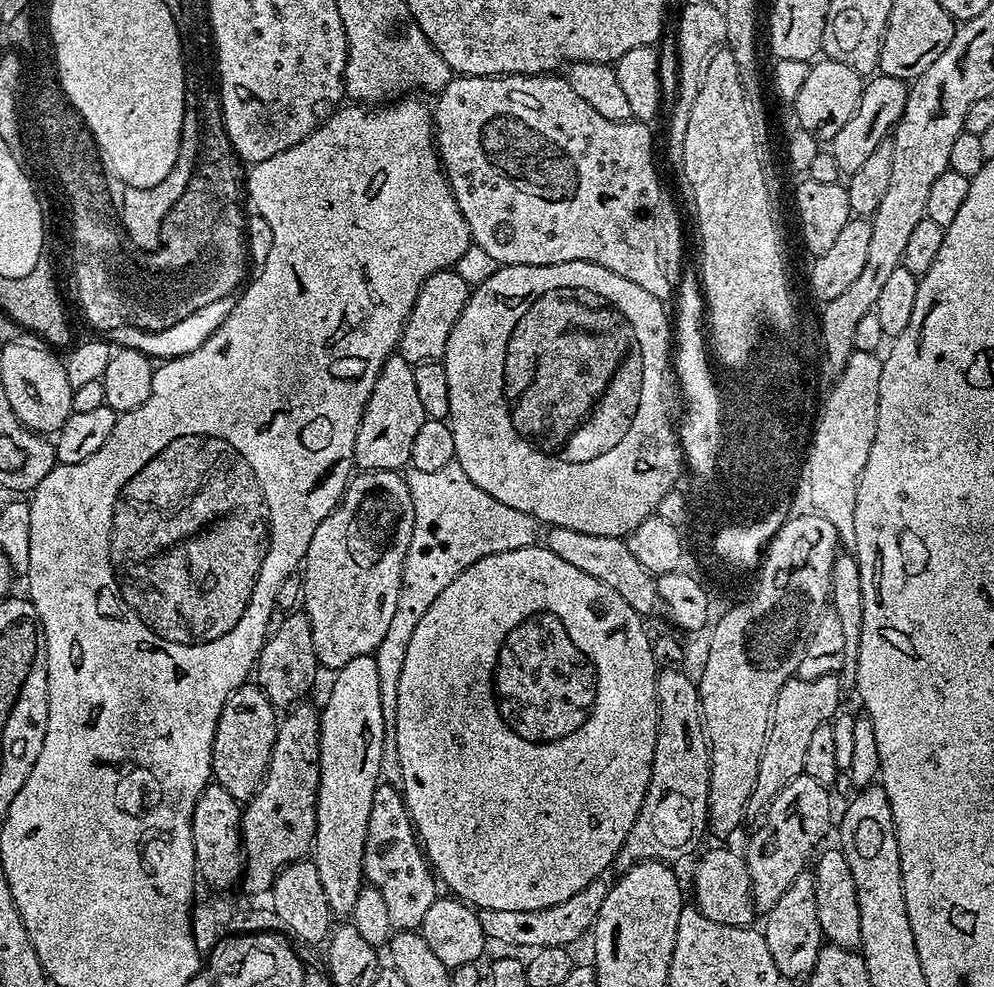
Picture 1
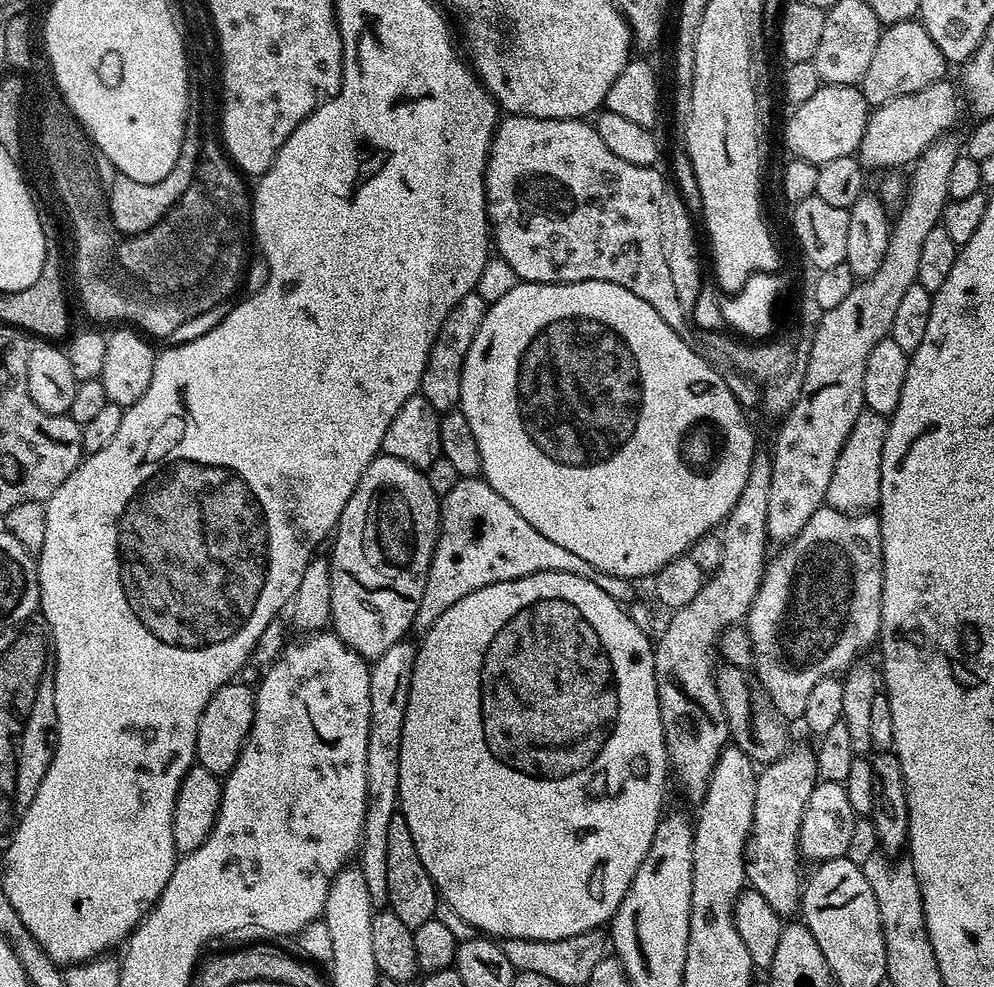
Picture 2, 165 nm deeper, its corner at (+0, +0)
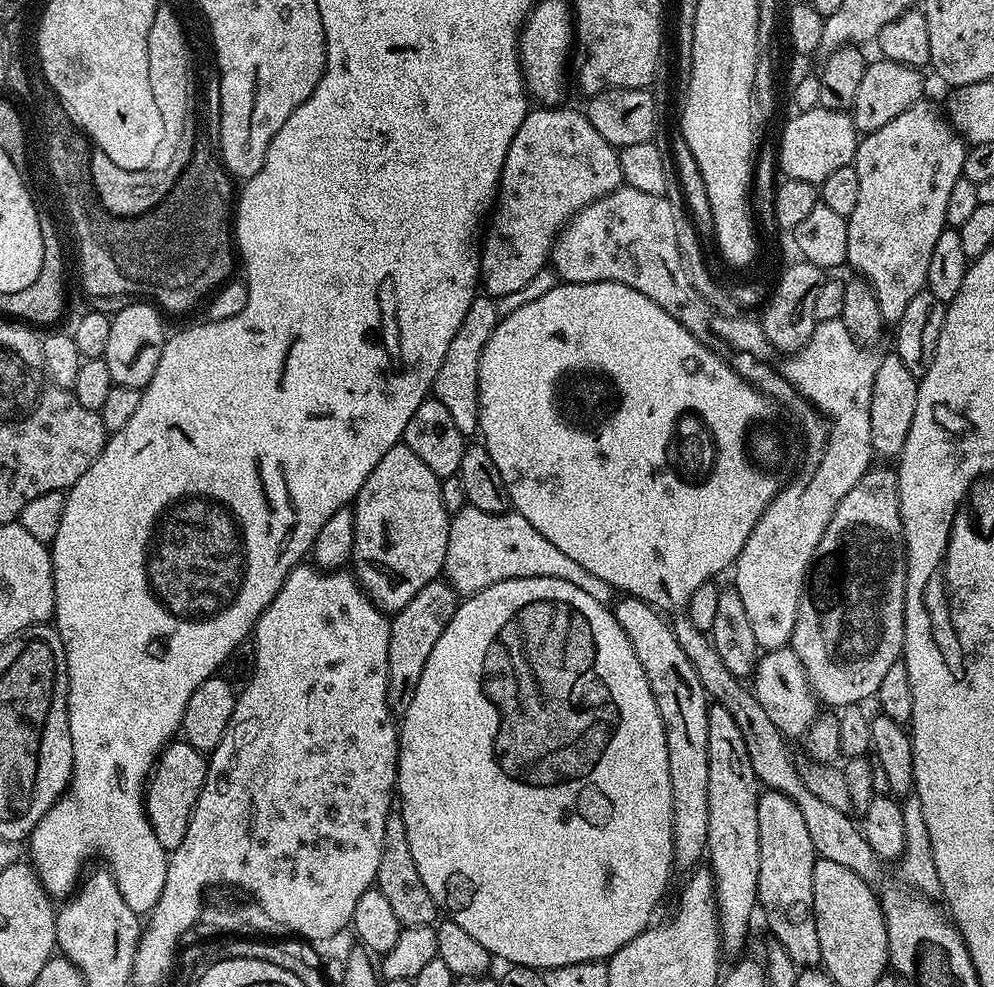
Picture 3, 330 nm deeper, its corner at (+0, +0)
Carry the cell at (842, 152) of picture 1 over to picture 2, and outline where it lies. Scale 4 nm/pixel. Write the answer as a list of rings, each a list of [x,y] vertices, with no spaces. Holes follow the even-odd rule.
[[[935,80],[930,86],[922,86],[922,90],[914,90],[914,94],[890,98],[890,102],[877,104],[869,111],[858,149],[858,159],[865,169],[898,170],[902,164],[911,165],[935,140],[947,133],[944,131],[966,112],[965,97],[950,80]]]

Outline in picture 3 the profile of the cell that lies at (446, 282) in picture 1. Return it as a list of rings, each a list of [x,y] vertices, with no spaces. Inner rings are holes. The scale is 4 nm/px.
[[[477,294],[474,302],[470,302],[470,310],[466,310],[466,318],[462,318],[462,326],[458,326],[458,334],[454,334],[454,342],[450,342],[450,350],[446,350],[438,378],[434,378],[432,383],[431,395],[442,402],[442,406],[446,406],[450,418],[454,418],[458,430],[466,438],[475,437],[480,427],[478,368],[482,362],[482,350],[486,342],[490,342],[490,334],[494,334],[501,319],[500,312],[496,309],[496,300],[487,294]]]

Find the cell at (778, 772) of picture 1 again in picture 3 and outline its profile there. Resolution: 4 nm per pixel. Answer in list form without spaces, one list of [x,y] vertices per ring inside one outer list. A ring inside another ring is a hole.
[[[764,790],[758,802],[760,865],[756,899],[771,939],[781,944],[797,966],[820,964],[818,926],[814,918],[814,866],[817,854],[806,830],[802,810],[786,794]]]

